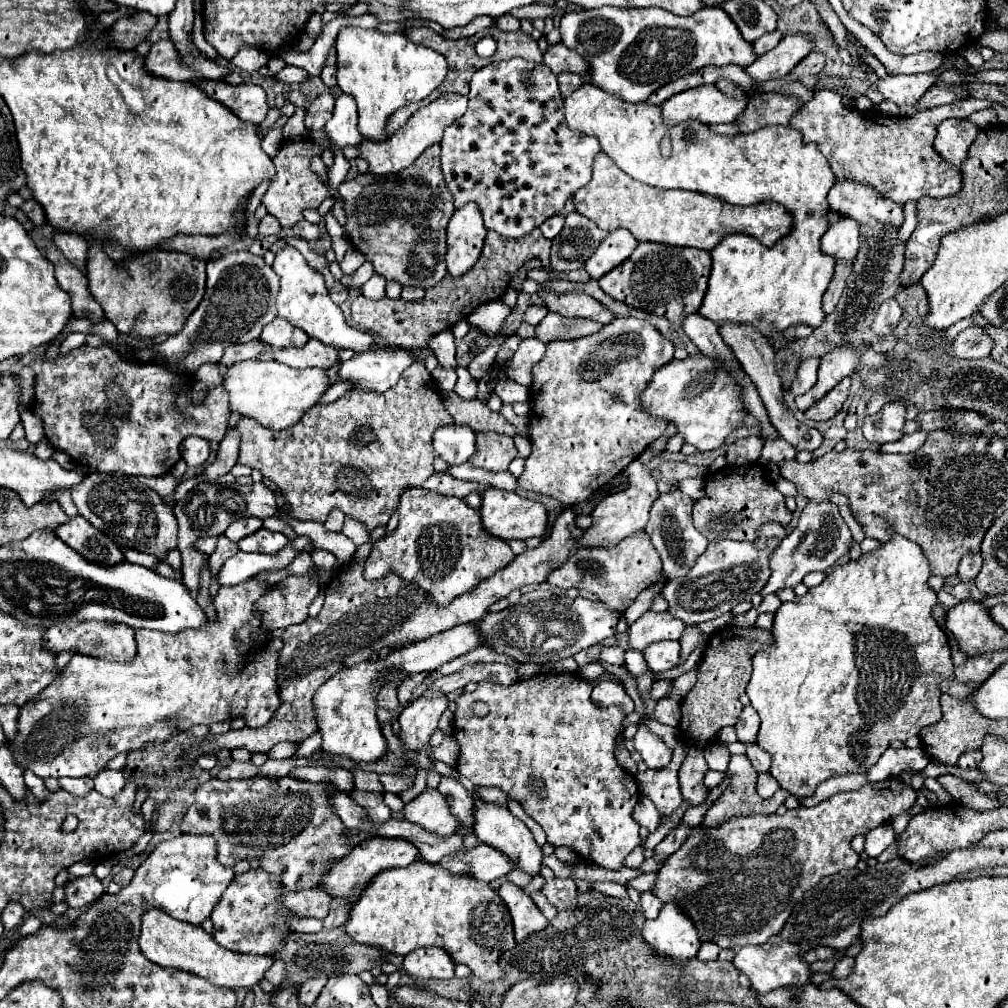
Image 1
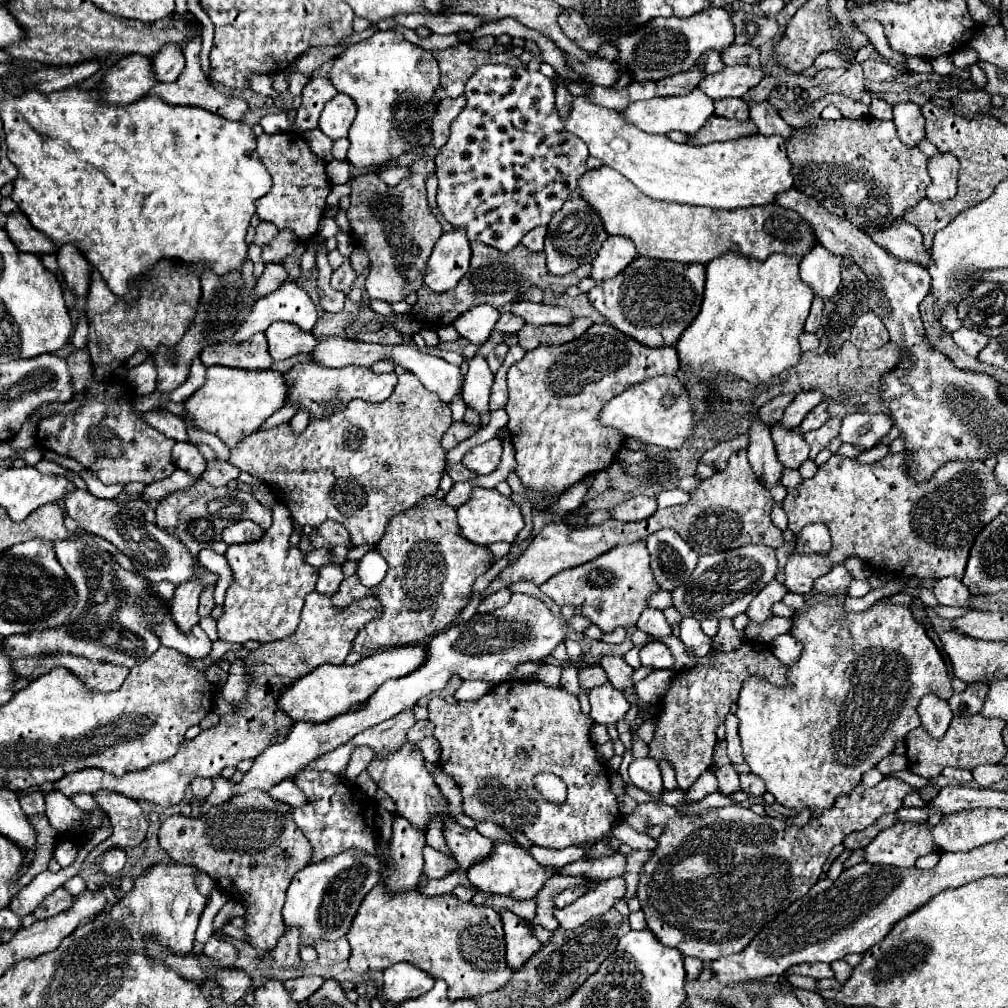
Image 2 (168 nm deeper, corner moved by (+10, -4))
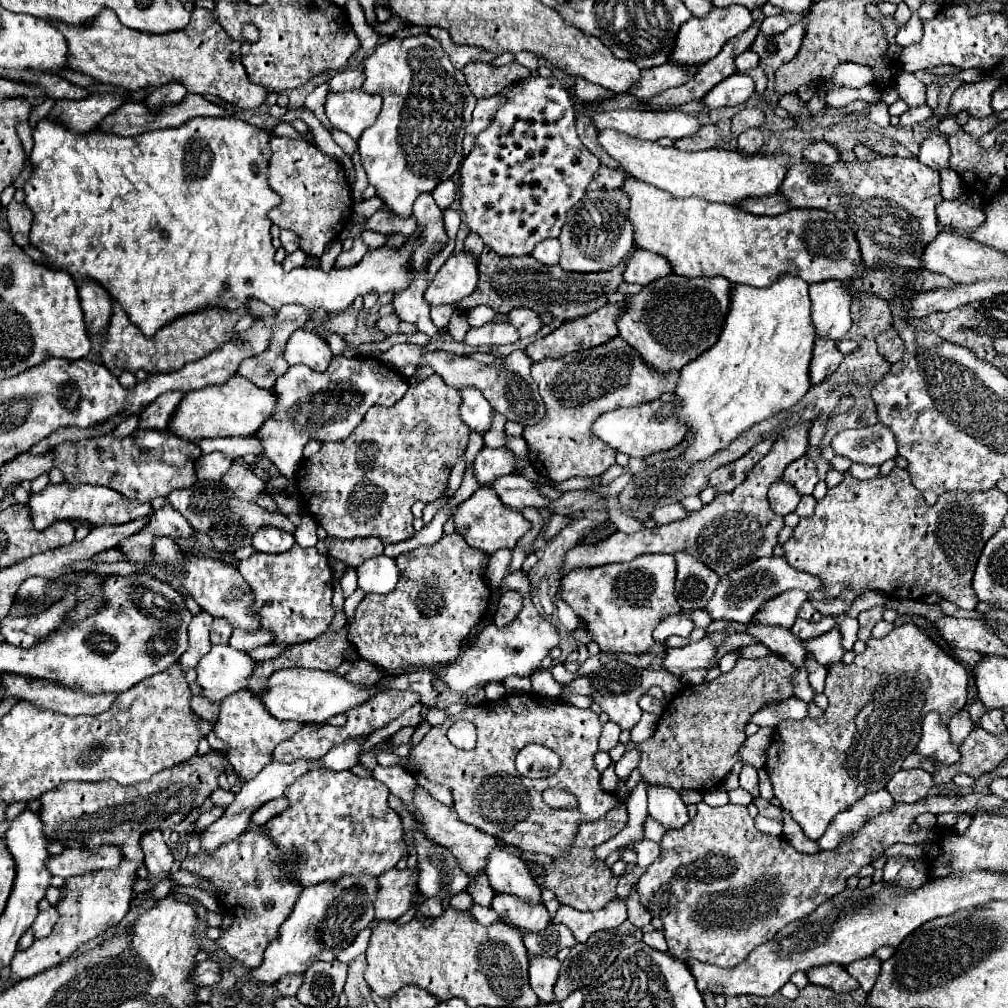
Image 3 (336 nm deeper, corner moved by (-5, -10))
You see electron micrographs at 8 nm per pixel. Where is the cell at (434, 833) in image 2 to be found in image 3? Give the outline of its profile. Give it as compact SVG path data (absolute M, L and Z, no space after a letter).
M479 873L469 877L469 885L467 885L467 893L473 897L475 903L479 905L491 905L491 899L495 895L495 891L491 891L491 885L487 883L487 875Z

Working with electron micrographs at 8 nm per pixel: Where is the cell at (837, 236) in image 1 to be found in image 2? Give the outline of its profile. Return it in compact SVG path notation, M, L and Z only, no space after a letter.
M816 245L816 249L800 261L800 279L812 289L814 297L828 301L840 285L840 265L840 257L832 257L822 245Z

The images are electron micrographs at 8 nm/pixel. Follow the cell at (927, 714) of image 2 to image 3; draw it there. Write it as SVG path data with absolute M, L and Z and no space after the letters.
M931 711L923 719L923 737L917 745L917 751L943 765L951 765L961 757L957 745L951 741L949 727L939 719L937 711Z

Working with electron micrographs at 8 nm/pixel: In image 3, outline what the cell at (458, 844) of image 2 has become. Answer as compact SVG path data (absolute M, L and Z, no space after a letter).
M501 847L485 859L485 875L497 893L513 893L527 903L541 901L541 889L531 879L527 863Z

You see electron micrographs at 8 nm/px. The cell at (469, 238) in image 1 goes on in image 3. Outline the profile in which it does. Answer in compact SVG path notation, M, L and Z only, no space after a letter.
M451 253L425 291L429 305L455 305L477 287L477 259L467 253Z

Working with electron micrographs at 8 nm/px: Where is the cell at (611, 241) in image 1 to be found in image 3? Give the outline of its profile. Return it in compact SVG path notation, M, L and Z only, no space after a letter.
M635 247L627 259L623 279L625 279L625 283L645 285L645 283L651 283L669 273L671 273L671 267L661 255L641 249L641 247Z

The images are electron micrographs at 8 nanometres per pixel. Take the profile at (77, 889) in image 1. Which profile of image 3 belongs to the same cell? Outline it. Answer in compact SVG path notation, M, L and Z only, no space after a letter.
M49 907L49 909L45 909L45 911L39 911L39 915L37 915L35 923L31 925L31 929L33 929L35 937L41 939L41 937L47 937L47 935L51 933L51 929L53 929L53 925L55 925L57 921L59 921L59 911L57 911L57 907Z

